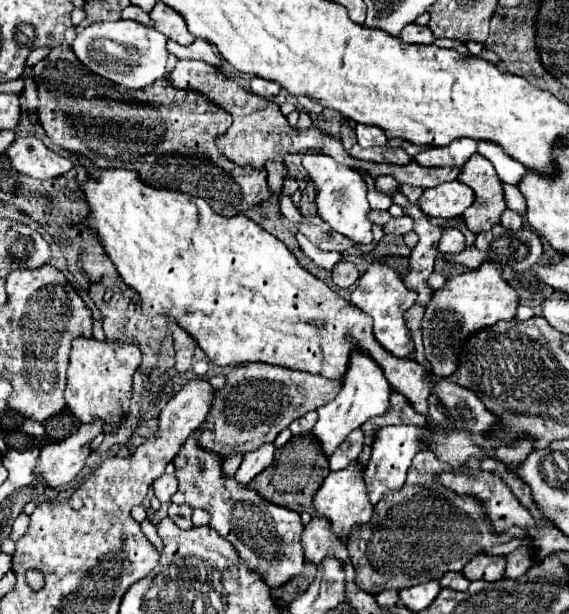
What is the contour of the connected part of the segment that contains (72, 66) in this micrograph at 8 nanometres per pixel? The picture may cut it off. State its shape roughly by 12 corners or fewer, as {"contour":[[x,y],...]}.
{"contour":[[67,43],[35,65],[55,145],[223,217],[273,197],[215,147],[231,115],[125,89]]}

